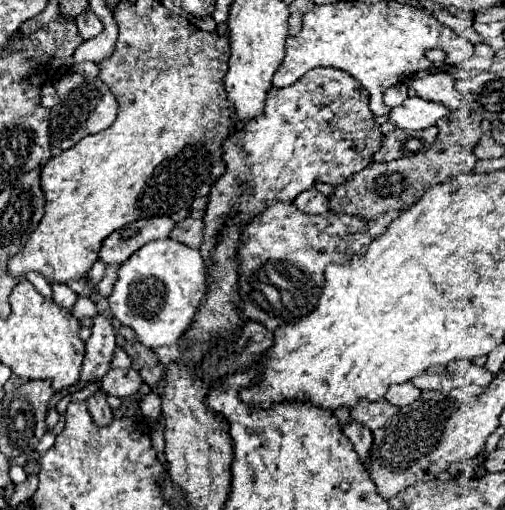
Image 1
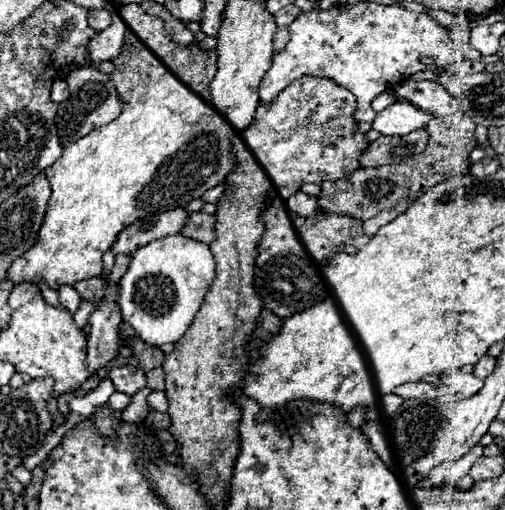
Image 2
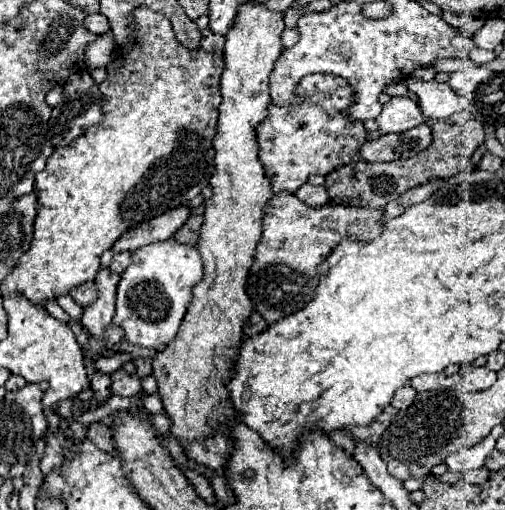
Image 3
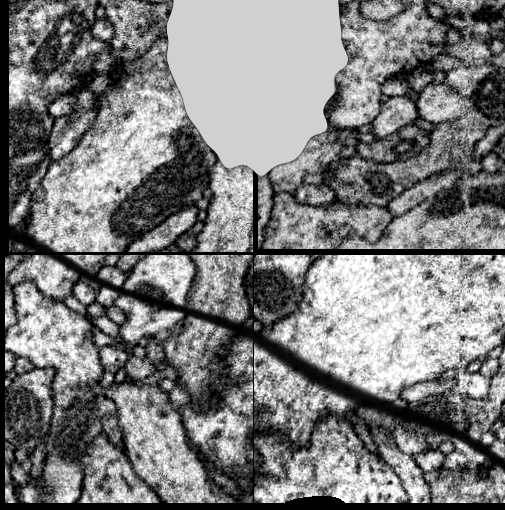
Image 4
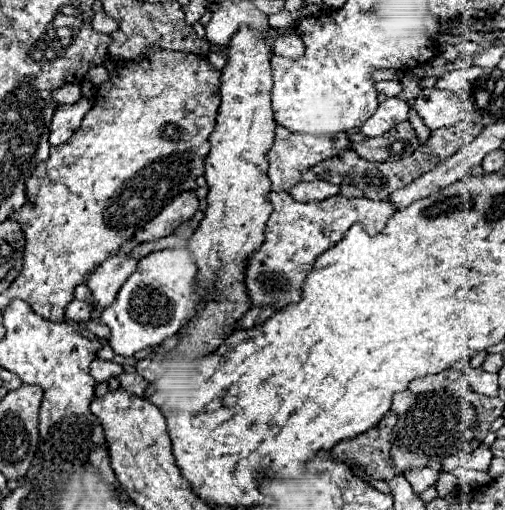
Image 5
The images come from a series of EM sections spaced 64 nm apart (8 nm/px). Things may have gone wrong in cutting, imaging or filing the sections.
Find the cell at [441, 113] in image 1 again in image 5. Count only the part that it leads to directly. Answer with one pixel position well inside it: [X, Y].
[393, 111]

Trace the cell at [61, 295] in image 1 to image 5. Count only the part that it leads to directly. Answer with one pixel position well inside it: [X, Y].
[77, 311]

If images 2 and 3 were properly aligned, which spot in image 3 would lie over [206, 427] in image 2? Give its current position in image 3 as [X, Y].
[199, 431]

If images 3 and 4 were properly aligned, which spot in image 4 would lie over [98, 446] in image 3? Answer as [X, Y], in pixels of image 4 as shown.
[109, 427]

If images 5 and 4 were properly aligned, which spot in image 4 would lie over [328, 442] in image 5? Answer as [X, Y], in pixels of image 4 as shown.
[339, 415]

